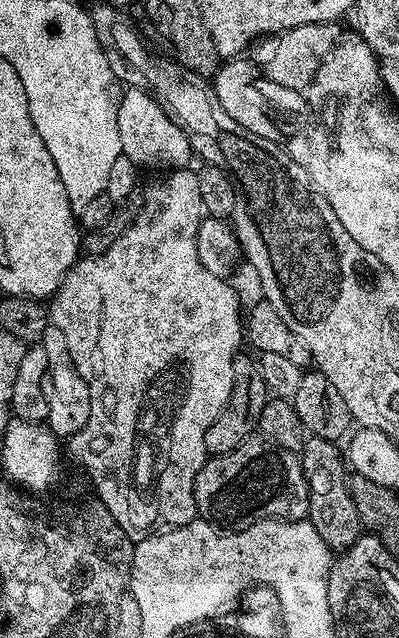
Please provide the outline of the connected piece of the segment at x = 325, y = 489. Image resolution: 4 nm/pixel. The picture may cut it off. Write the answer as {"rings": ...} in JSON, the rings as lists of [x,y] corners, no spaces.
{"rings":[[[308,435],[303,441],[299,465],[303,467],[307,490],[311,494],[307,516],[317,534],[321,534],[321,542],[325,542],[332,553],[341,553],[349,546],[353,546],[353,542],[357,542],[357,538],[365,532],[347,485],[349,468],[345,463],[344,453],[331,441],[331,438]]]}

